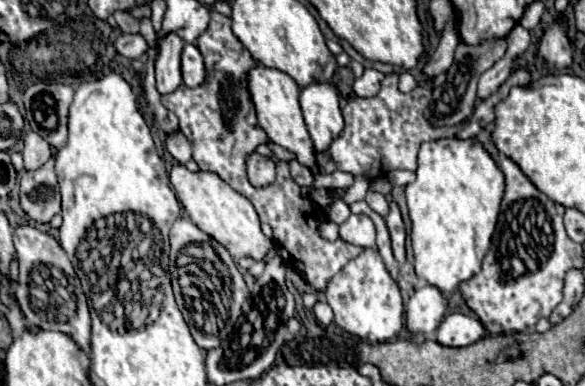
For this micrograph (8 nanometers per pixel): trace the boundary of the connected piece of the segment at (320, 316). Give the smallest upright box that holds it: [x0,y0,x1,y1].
[314,301,334,325]

